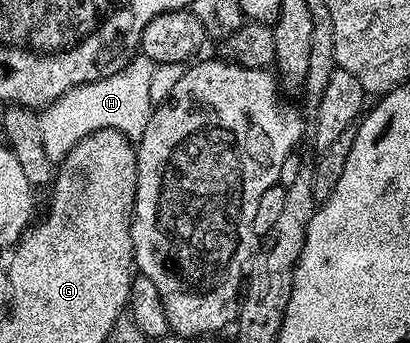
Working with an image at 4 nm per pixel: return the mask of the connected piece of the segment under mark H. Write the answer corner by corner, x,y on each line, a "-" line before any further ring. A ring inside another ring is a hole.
138,53
130,59
126,67
119,69
119,73
71,89
66,95
59,97
40,112
43,145
47,148
47,157
51,157
53,164
60,165
67,157
67,153
71,153
75,144
96,131
115,130
123,133
130,141
140,139
143,129
147,129
147,121
151,117
154,106
169,98
171,90
175,89
176,83
183,77
185,68
184,63
155,64
145,55

